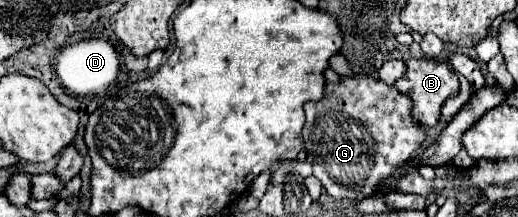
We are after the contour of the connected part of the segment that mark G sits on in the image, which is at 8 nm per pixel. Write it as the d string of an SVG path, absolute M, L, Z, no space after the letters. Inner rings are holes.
M367 74L341 76L335 84L325 84L321 100L305 102L305 126L303 140L307 160L313 164L313 176L321 180L325 192L337 200L363 200L381 192L405 192L429 196L433 192L427 180L419 172L403 174L391 180L395 168L409 164L421 144L425 144L425 132L413 120L413 100L407 94L375 80ZM335 118L335 130L331 120Z

